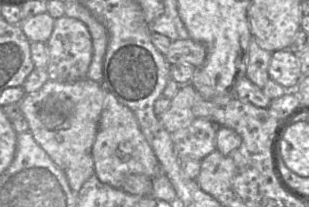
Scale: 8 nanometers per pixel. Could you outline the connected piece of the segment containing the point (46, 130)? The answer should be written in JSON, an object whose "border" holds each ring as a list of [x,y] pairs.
{"border":[[[84,78],[73,82],[48,80],[38,91],[27,94],[20,102],[22,115],[28,122],[29,132],[49,157],[65,172],[69,185],[79,191],[94,175],[92,147],[99,127],[106,92],[97,82]]]}

